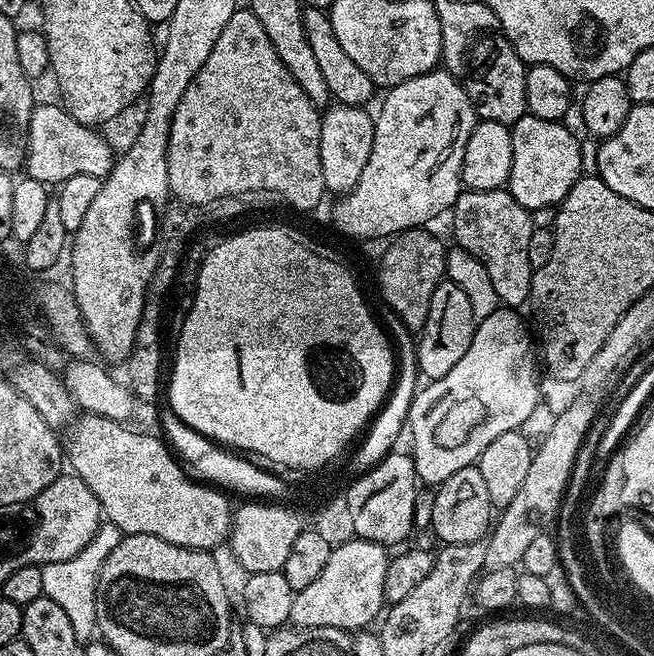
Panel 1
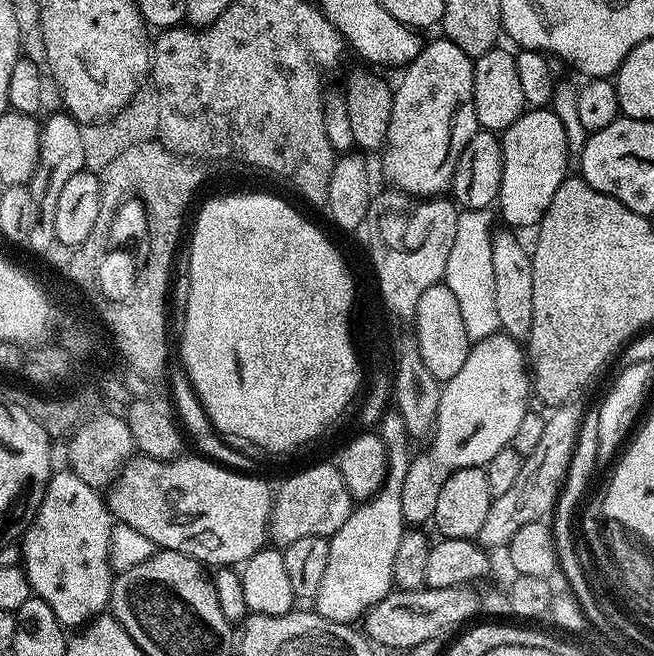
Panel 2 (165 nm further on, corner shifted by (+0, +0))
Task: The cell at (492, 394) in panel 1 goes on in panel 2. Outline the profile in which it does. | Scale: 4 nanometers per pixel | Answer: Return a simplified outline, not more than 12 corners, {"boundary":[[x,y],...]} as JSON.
{"boundary":[[519,341],[473,343],[441,387],[399,502],[427,525],[460,468],[509,447],[529,409]]}

